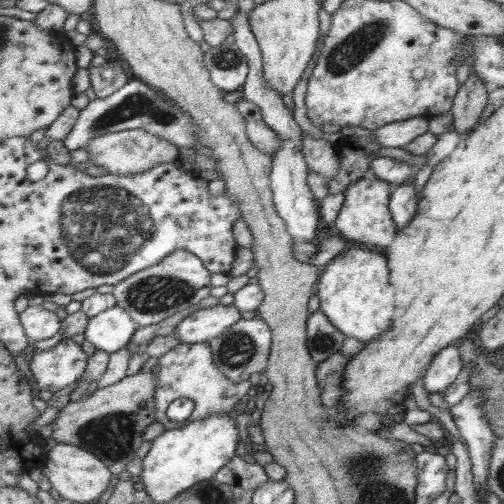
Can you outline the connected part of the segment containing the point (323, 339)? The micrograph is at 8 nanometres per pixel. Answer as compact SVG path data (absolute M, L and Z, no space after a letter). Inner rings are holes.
M319 310L308 318L306 330L310 356L317 362L336 354L346 337Z

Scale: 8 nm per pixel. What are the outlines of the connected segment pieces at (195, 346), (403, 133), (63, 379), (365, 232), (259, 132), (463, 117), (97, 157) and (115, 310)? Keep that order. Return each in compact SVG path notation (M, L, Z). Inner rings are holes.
M205 342L182 343L168 350L158 358L157 365L152 367L152 373L158 377L158 386L154 390L154 420L158 421L165 430L172 430L202 418L210 417L214 413L234 414L242 403L240 398L249 393L255 393L250 381L234 382L222 374L214 364L210 345ZM176 398L189 398L194 402L192 414L184 422L175 422L166 415L166 409Z
M422 117L389 122L376 130L362 127L342 127L344 137L374 138L376 144L386 148L404 148L412 139L424 134L429 129L429 120Z
M62 339L54 347L41 352L34 348L29 366L32 376L36 379L37 389L49 390L53 393L76 382L86 371L88 357L82 351L82 347L72 339Z
M369 173L351 183L346 192L346 201L341 207L334 226L340 233L339 236L346 241L356 243L356 246L364 246L370 251L383 251L392 245L395 240L397 229L393 222L393 215L389 210L389 199L392 194L392 186L383 182Z
M242 99L235 106L246 121L246 134L250 142L273 159L282 146L282 139L266 125L260 107L246 99Z
M471 73L468 79L459 86L453 100L450 114L454 120L455 131L465 136L474 130L482 121L482 110L488 103L486 86L476 74Z
M141 128L98 135L85 149L88 150L94 165L106 170L106 175L141 174L159 166L160 163L177 163L180 160L178 147L173 142L154 136Z
M116 306L90 318L84 336L96 349L113 353L126 347L137 328L126 310Z

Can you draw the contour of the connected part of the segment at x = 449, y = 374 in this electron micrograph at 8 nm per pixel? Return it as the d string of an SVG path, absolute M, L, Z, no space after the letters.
M457 344L448 345L430 362L428 372L424 375L424 388L430 393L442 393L462 372L463 362Z

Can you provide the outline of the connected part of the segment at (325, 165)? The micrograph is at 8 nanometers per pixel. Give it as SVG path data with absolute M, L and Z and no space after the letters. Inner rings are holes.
M301 130L303 157L310 171L314 171L326 181L339 174L340 161L333 145L325 138L314 139L308 132Z

